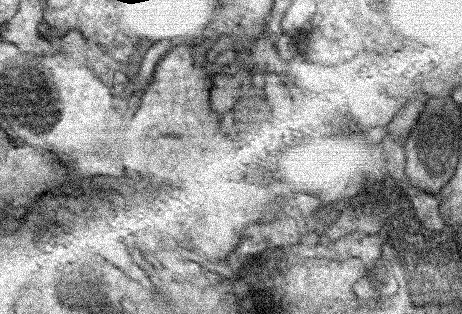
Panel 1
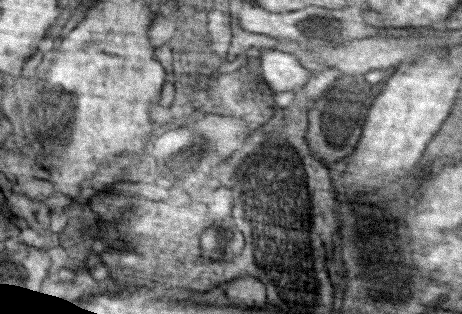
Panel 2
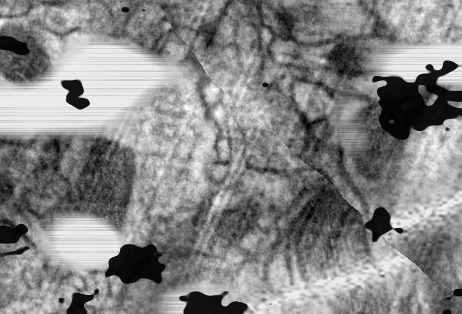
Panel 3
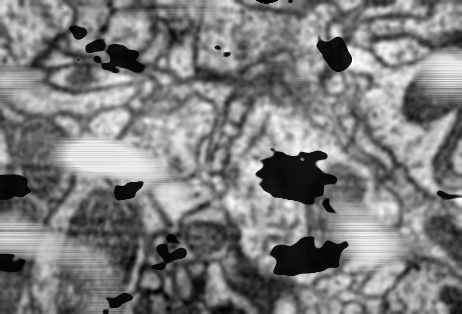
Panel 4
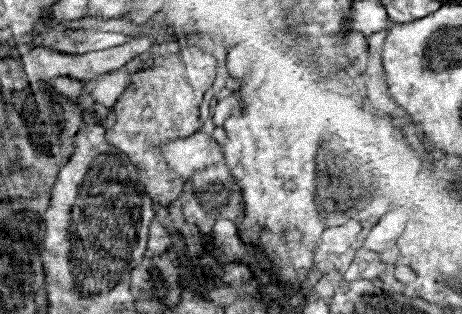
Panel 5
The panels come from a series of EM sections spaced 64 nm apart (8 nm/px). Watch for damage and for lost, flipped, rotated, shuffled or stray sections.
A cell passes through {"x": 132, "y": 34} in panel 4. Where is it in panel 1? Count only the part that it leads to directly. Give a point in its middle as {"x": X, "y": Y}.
{"x": 302, "y": 8}

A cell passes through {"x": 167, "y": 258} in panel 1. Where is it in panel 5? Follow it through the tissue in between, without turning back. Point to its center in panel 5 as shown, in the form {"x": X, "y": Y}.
{"x": 334, "y": 241}

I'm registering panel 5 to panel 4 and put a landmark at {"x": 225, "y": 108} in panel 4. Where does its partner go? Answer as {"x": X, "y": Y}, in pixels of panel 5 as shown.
{"x": 224, "y": 61}

